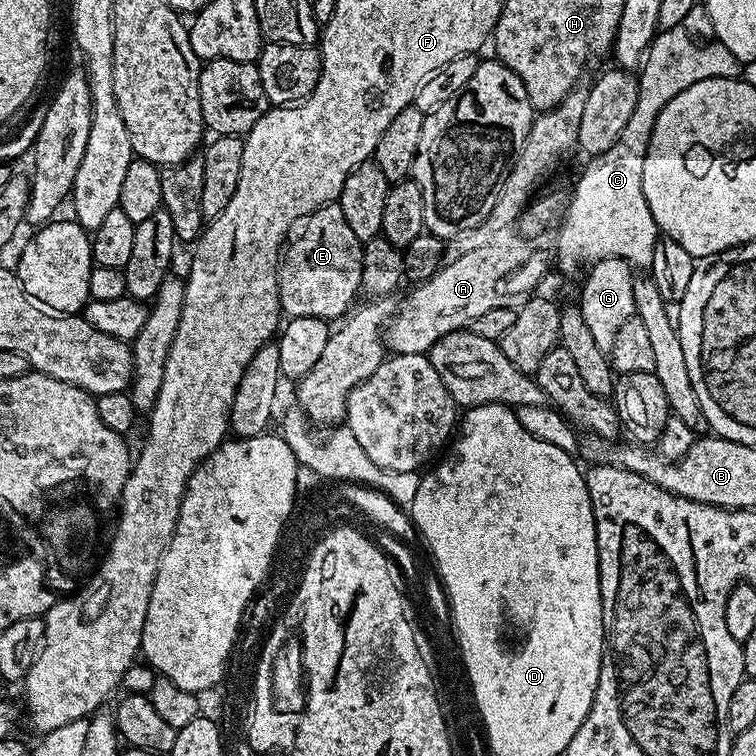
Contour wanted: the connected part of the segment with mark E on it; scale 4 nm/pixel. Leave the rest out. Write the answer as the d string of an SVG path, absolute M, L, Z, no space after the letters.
M338 202L313 212L302 227L296 237L287 241L280 257L280 311L288 318L301 316L332 322L335 316L343 317L353 307L352 299L361 295L364 246L354 238L354 230L350 230Z

